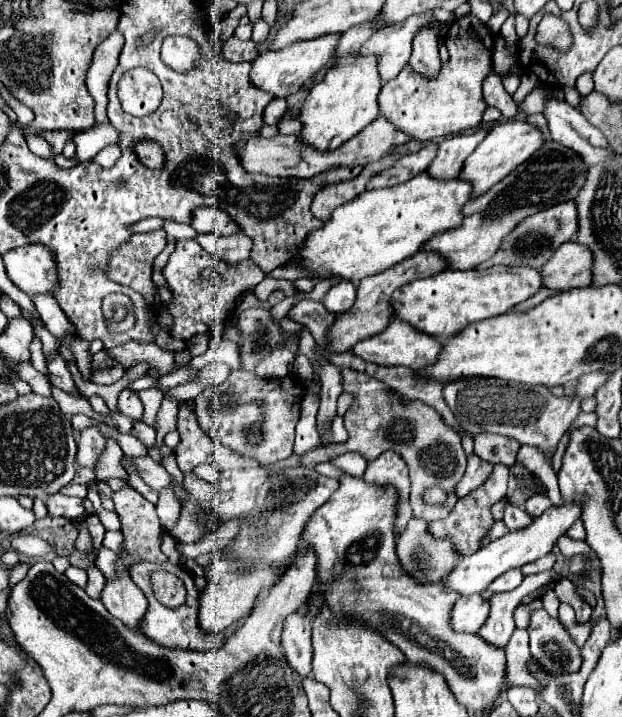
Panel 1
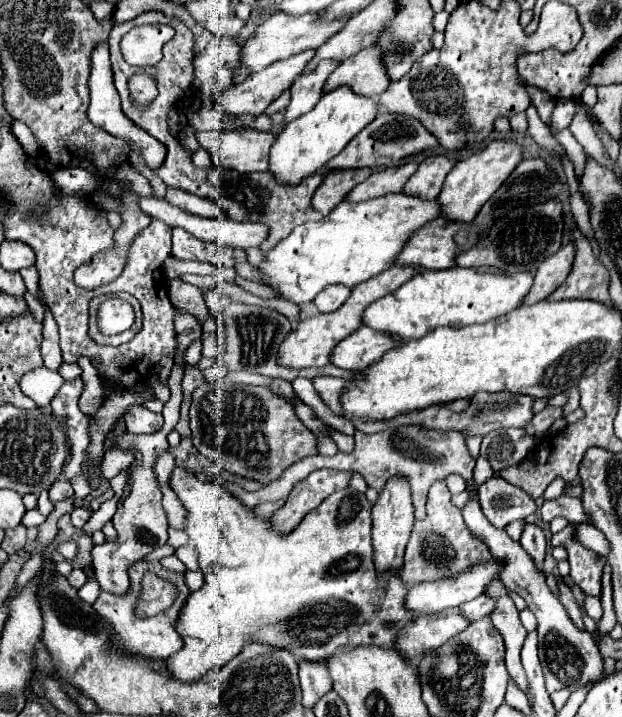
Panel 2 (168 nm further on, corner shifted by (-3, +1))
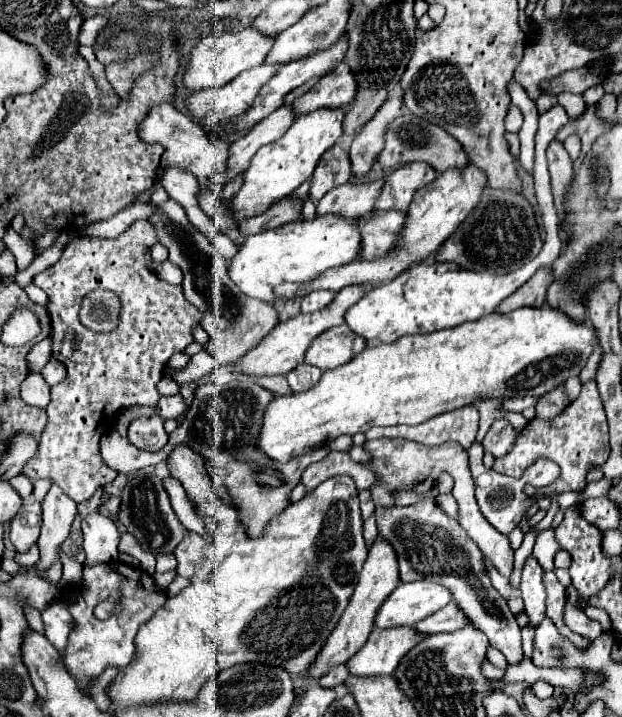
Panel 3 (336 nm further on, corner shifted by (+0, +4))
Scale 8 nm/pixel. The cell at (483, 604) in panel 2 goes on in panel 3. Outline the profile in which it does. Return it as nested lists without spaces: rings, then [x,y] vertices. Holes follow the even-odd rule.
[[[451,601],[441,611],[419,621],[415,625],[415,629],[421,631],[421,635],[437,635],[441,631],[453,631],[453,629],[459,629],[459,627],[465,627],[465,625],[467,625],[467,619],[465,619],[463,611],[459,609],[459,605],[455,601]]]

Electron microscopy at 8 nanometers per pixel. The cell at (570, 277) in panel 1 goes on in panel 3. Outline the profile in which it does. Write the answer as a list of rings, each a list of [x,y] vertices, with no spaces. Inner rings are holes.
[[[541,267],[521,289],[517,289],[513,295],[501,301],[495,313],[511,313],[521,307],[543,307],[547,287],[549,287],[549,269]]]

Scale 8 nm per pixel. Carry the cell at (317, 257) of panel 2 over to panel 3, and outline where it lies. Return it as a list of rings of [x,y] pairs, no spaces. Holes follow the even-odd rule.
[[[315,217],[315,219],[301,219],[293,223],[285,223],[275,229],[261,231],[257,235],[245,237],[239,251],[229,261],[229,277],[231,281],[245,293],[247,297],[255,297],[267,303],[273,303],[273,287],[279,283],[297,283],[297,281],[311,281],[317,273],[323,273],[331,267],[347,265],[359,257],[361,235],[357,231],[359,219],[345,219],[345,217]]]

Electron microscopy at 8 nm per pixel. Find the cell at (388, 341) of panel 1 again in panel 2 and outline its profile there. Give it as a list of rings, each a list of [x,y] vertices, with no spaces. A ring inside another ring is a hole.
[[[360,326],[334,348],[332,364],[346,370],[364,370],[400,344],[400,338],[392,338],[386,332],[376,332],[368,326]]]

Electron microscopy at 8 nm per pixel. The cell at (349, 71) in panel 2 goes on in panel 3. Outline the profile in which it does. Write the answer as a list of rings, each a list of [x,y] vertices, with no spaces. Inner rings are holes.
[[[339,63],[337,69],[327,73],[313,89],[309,89],[303,97],[297,97],[291,103],[291,109],[295,117],[317,109],[339,109],[353,101],[353,93],[357,93],[353,73],[349,73],[347,65]]]

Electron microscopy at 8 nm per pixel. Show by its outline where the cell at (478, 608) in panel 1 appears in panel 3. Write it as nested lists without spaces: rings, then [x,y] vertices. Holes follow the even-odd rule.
[[[413,627],[373,629],[367,643],[347,661],[347,669],[357,677],[391,675],[397,661],[421,639],[423,635]]]

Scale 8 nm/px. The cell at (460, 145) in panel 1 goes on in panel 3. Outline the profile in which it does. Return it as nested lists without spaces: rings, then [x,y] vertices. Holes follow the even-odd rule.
[[[407,163],[389,173],[383,181],[381,195],[375,201],[375,211],[407,211],[417,189],[429,185],[437,173],[425,163]]]

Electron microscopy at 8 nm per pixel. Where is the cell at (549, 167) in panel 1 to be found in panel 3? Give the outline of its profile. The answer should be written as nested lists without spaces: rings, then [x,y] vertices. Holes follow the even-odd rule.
[[[371,211],[363,215],[359,223],[359,231],[361,231],[359,257],[373,259],[373,257],[381,257],[381,253],[387,253],[393,247],[393,241],[397,241],[397,231],[401,231],[403,221],[405,221],[405,213]]]

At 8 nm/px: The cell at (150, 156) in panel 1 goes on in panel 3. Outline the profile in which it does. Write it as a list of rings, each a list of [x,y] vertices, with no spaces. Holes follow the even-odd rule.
[[[101,15],[85,19],[83,25],[81,25],[81,31],[79,31],[79,43],[93,47],[95,45],[95,37],[97,37],[99,29],[103,29],[103,25],[107,25],[107,19],[101,17]]]

